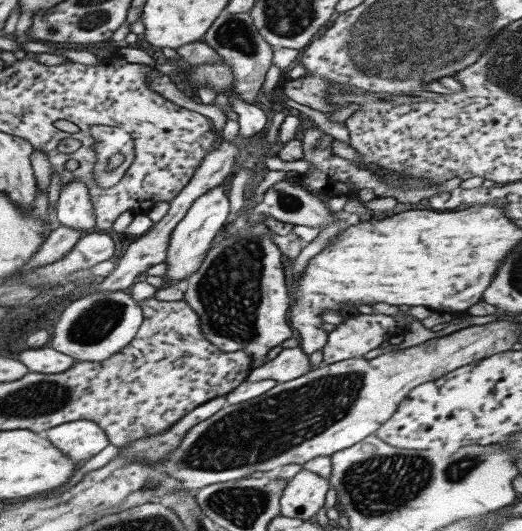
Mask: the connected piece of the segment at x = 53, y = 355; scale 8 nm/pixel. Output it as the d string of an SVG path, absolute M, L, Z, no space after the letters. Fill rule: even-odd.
M50 346L38 349L20 350L16 358L28 367L30 372L58 374L74 364L72 357L66 356Z

